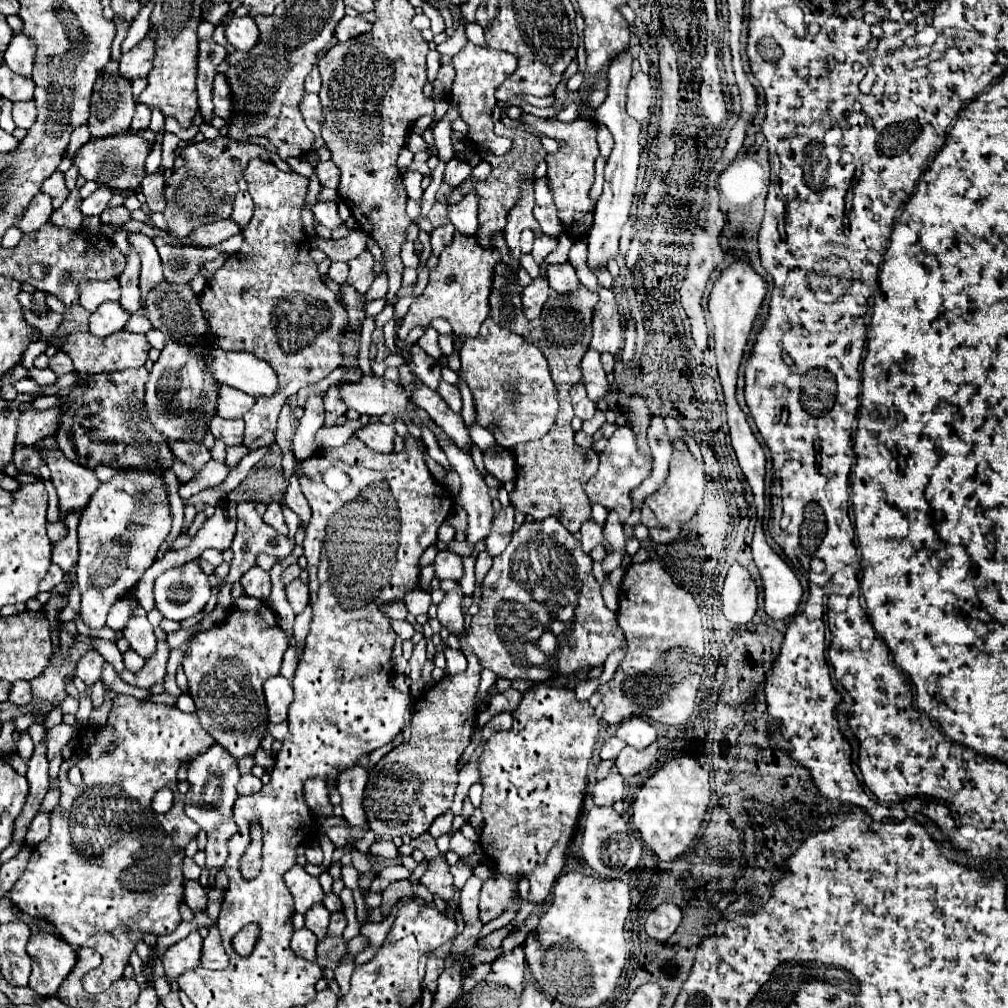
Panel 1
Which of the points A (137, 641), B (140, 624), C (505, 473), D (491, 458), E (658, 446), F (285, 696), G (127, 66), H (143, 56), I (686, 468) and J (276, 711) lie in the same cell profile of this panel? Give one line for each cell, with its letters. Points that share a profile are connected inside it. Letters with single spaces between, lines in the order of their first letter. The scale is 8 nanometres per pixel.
A B
C D
E
F J
G H
I

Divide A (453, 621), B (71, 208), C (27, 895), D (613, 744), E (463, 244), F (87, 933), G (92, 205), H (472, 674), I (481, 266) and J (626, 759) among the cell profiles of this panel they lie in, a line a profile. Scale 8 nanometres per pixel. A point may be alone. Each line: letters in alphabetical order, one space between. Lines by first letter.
A
B
C F
D
E I
G
H
J

